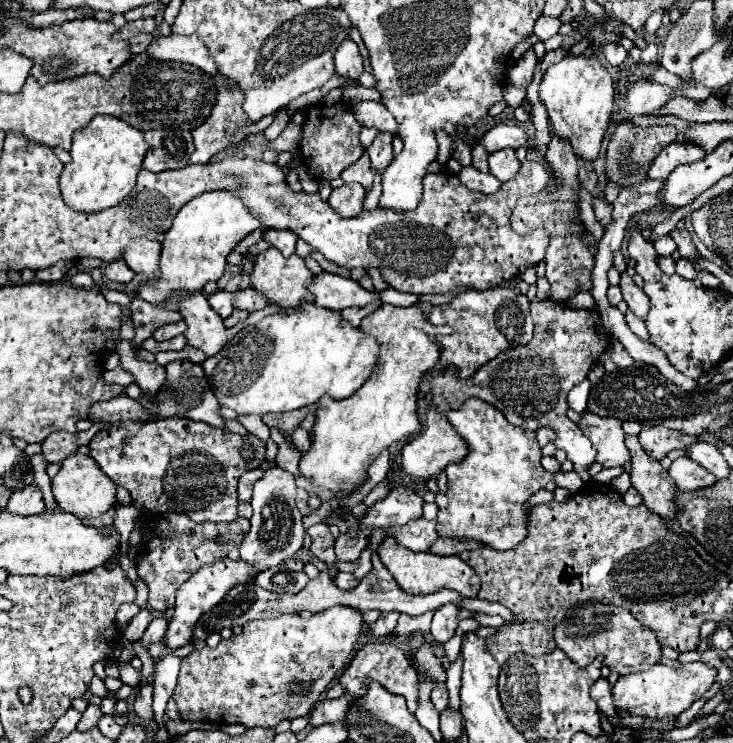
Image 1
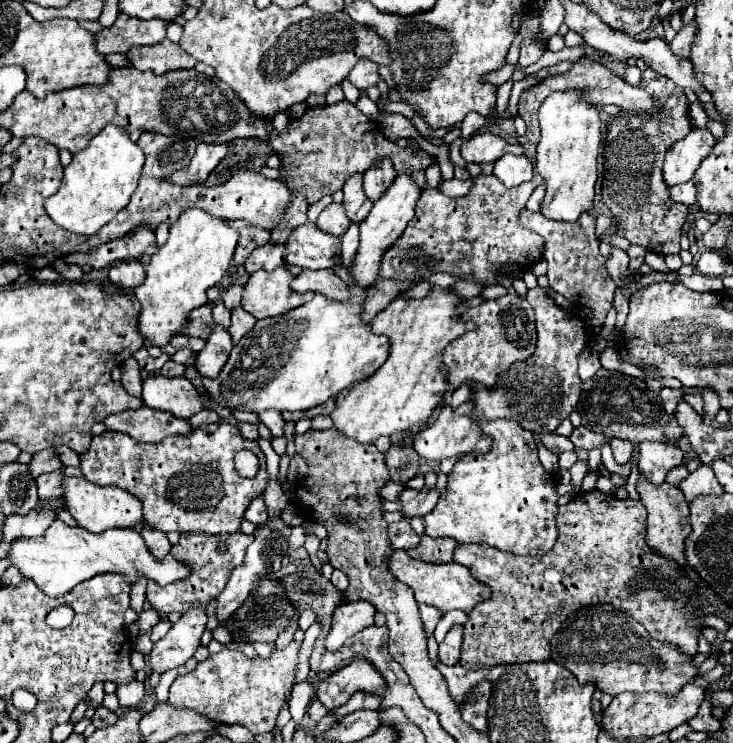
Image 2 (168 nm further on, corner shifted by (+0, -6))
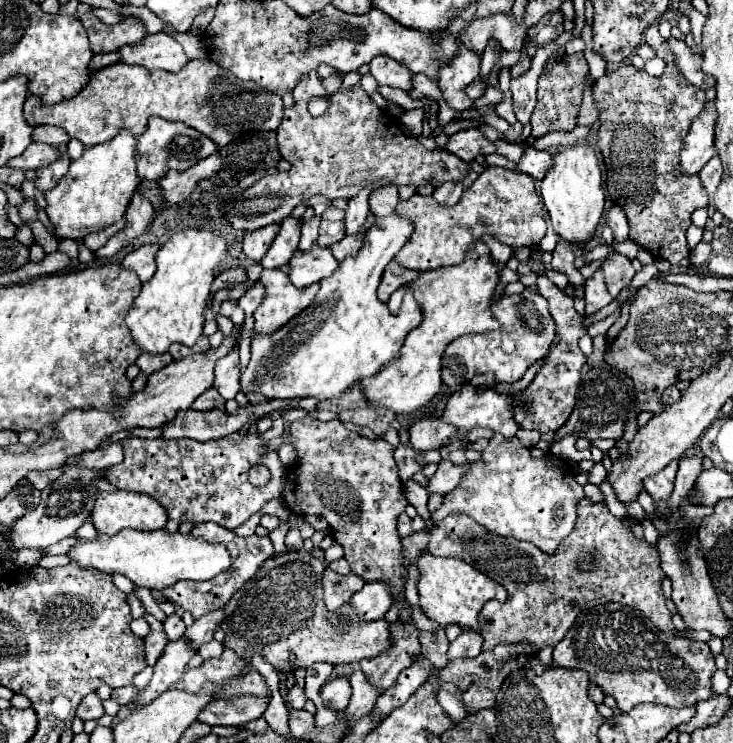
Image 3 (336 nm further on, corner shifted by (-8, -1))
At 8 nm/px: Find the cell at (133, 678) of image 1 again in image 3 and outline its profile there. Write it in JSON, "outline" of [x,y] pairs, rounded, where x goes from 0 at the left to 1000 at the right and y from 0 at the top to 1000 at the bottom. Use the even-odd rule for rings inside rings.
{"outline":[[[169,923],[169,926],[153,929],[153,939],[156,939],[164,950],[175,950],[175,948],[183,942],[186,931],[188,931],[188,926],[183,926],[183,923]]]}

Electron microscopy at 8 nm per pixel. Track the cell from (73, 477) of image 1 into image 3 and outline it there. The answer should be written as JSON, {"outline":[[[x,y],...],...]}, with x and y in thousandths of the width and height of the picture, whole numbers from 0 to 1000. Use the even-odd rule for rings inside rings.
{"outline":[[[172,659],[136,662],[126,686],[126,705],[136,719],[156,721],[169,711],[218,713],[229,703],[226,686],[216,673]]]}

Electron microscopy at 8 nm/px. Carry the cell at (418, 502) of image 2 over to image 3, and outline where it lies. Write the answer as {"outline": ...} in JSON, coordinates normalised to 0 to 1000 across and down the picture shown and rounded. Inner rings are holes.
{"outline":[[[603,619],[600,627],[598,627],[598,635],[587,643],[587,649],[581,654],[584,665],[592,665],[592,662],[611,665],[611,662],[617,662],[636,635],[638,635],[638,627],[625,627],[614,619]]]}

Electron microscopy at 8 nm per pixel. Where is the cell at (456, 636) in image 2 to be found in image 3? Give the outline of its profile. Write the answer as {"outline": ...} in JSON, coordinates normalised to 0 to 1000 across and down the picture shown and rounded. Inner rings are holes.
{"outline":[[[644,848],[630,851],[619,864],[614,864],[611,886],[647,886],[658,878],[658,856],[644,853]]]}

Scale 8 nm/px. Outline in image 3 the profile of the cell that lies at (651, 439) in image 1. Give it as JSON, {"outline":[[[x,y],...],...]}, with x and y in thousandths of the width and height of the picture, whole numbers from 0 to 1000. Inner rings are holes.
{"outline":[[[914,622],[900,638],[895,638],[895,643],[884,643],[884,649],[879,649],[881,662],[892,670],[892,673],[911,673],[920,657],[920,641],[925,633],[925,622]]]}

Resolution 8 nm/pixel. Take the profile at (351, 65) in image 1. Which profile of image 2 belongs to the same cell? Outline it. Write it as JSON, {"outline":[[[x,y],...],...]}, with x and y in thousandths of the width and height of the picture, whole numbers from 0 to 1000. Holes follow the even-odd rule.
{"outline":[[[488,79],[488,85],[480,90],[480,96],[477,96],[477,101],[475,101],[475,109],[477,109],[483,117],[488,117],[491,122],[513,114],[516,106],[518,106],[518,101],[516,101],[516,87],[508,85],[508,82],[502,82],[502,79]]]}

